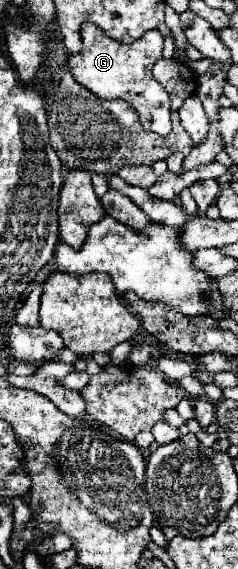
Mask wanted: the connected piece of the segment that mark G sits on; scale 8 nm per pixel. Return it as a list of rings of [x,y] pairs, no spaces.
[[[92,22],[82,24],[82,50],[68,58],[70,72],[78,84],[88,88],[98,98],[126,100],[140,116],[142,128],[156,132],[158,136],[168,136],[172,132],[170,120],[170,96],[168,92],[154,80],[152,66],[162,58],[164,36],[158,30],[146,32],[134,44],[120,44],[106,36],[102,28]]]

